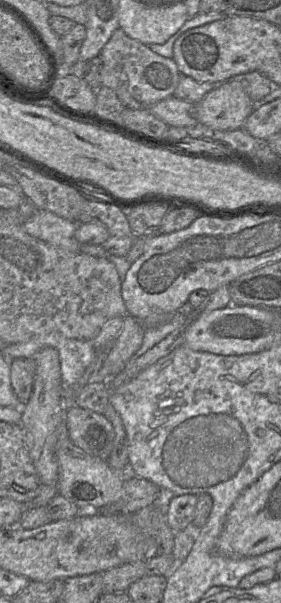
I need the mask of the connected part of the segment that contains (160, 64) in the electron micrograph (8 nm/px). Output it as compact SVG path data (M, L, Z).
M117 28L100 52L102 59L101 85L111 88L125 107L149 109L155 103L173 96L179 83L180 71L175 60L153 52L147 45L129 37Z

